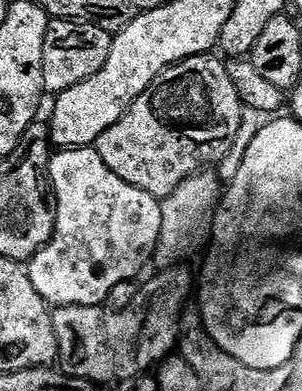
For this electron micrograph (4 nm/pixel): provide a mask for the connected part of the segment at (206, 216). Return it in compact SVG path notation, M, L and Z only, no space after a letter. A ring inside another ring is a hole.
M197 171L189 174L184 181L174 187L172 193L160 201L162 211L162 225L160 240L154 246L156 261L160 267L172 267L183 257L188 257L200 244L209 240L212 232L212 222L222 196L222 181L212 173Z

